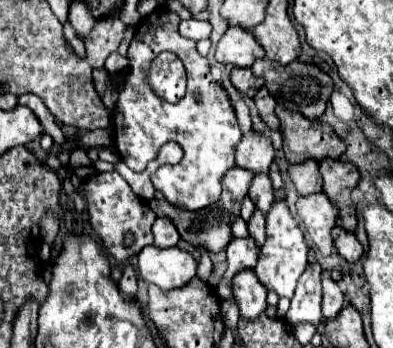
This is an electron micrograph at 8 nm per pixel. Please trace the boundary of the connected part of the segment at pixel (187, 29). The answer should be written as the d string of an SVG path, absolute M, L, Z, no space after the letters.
M189 19L189 21L181 21L179 25L179 33L187 39L199 41L199 39L207 39L211 35L211 23L209 21L199 21L199 19Z

